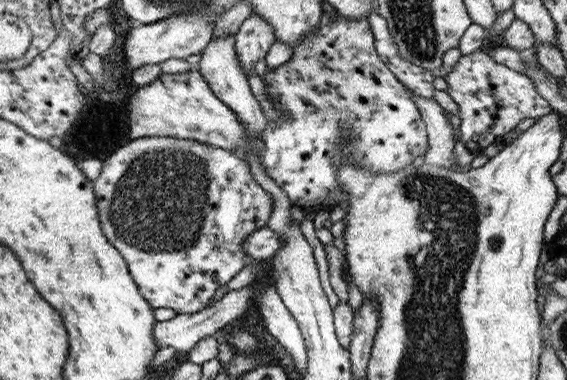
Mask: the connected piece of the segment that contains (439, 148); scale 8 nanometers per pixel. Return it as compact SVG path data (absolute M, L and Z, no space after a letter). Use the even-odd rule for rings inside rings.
M410 91L410 95L413 96L425 123L428 150L423 155L424 164L455 171L458 163L456 163L456 155L452 153L455 141L451 136L453 128L450 124L449 114L442 110L433 99L416 96L412 91Z

